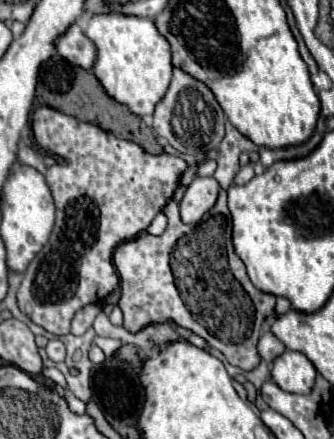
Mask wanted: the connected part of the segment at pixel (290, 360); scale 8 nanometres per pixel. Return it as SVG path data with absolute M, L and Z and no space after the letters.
M287 350L271 364L271 378L285 392L309 394L313 390L315 376L315 366L301 352Z

